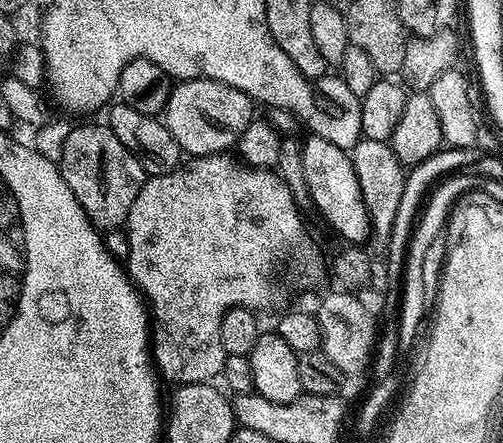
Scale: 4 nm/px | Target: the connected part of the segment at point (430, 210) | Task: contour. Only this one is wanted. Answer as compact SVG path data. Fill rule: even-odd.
M453 173L442 178L431 190L424 202L422 211L418 216L416 225L412 231L410 243L406 253L404 270L402 274L402 287L399 291L401 305L399 307L399 319L397 318L397 333L399 335L399 346L402 350L409 348L421 325L426 318L425 311L425 283L438 284L442 270L442 258L433 250L433 241L437 235L442 234L446 228L447 215L456 206L461 194L466 189L466 178L460 174Z

